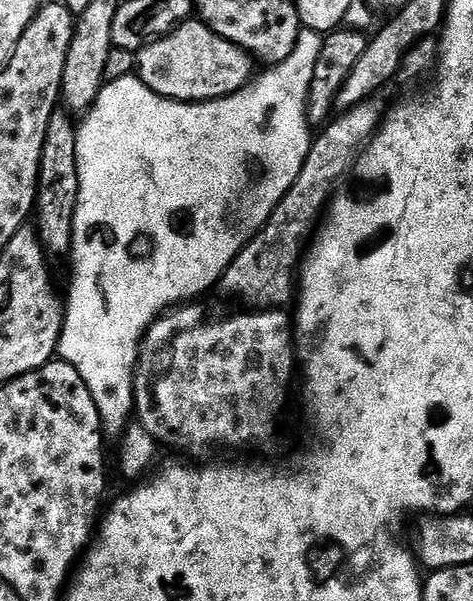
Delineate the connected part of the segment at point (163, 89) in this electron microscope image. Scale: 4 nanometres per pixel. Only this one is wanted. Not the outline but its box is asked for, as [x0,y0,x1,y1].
[138,20,254,102]

